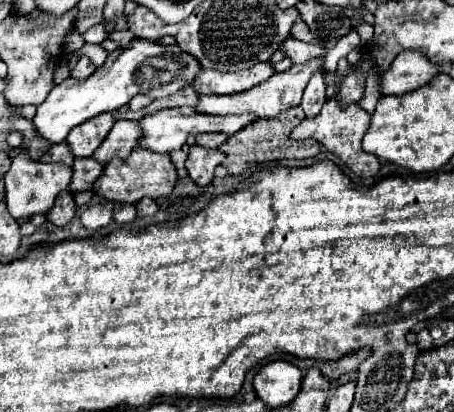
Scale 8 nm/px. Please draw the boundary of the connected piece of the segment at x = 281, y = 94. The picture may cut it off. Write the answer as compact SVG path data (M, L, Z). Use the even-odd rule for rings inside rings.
M316 58L316 60L306 62L302 66L290 66L286 72L278 72L278 74L270 76L266 82L262 82L262 84L258 84L246 92L238 92L234 96L198 94L198 104L194 106L194 110L198 114L220 114L220 116L226 116L226 114L256 114L260 118L278 116L282 110L288 110L288 108L294 108L300 104L310 76L316 70L322 70L322 64L324 64L324 58Z

